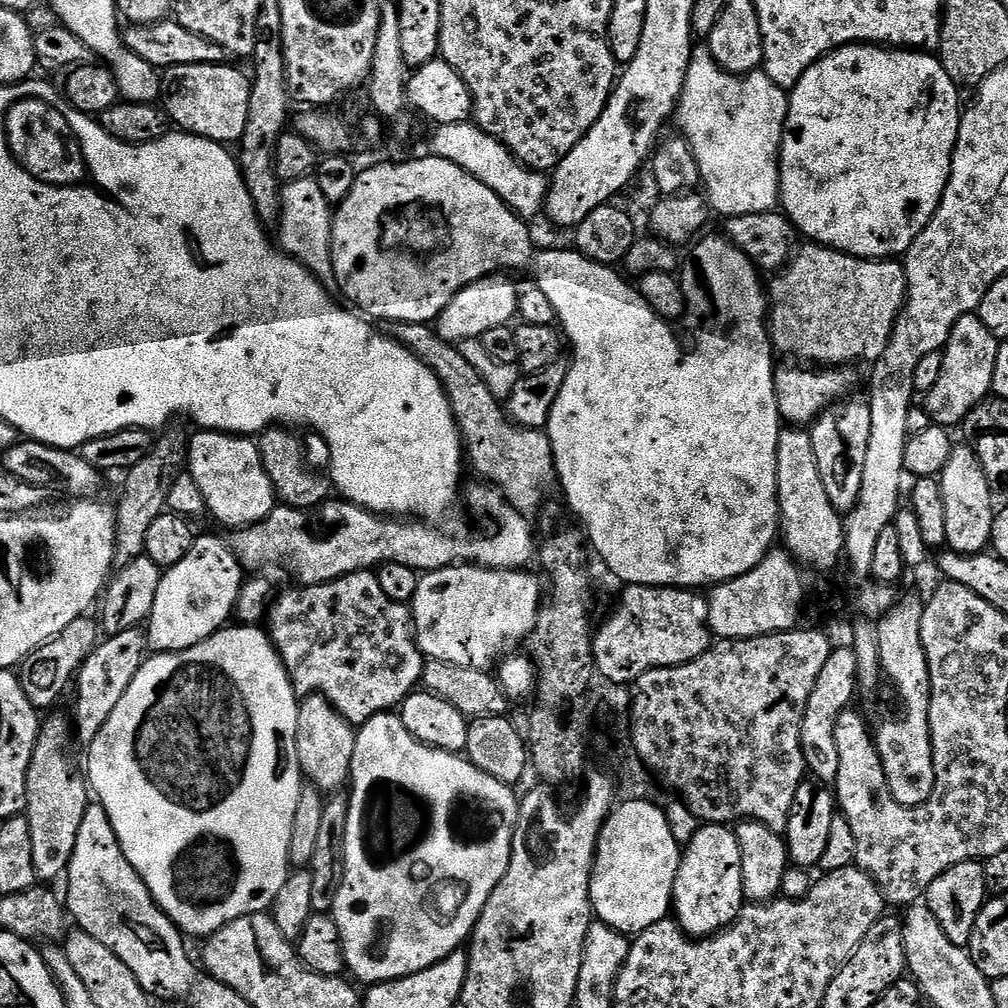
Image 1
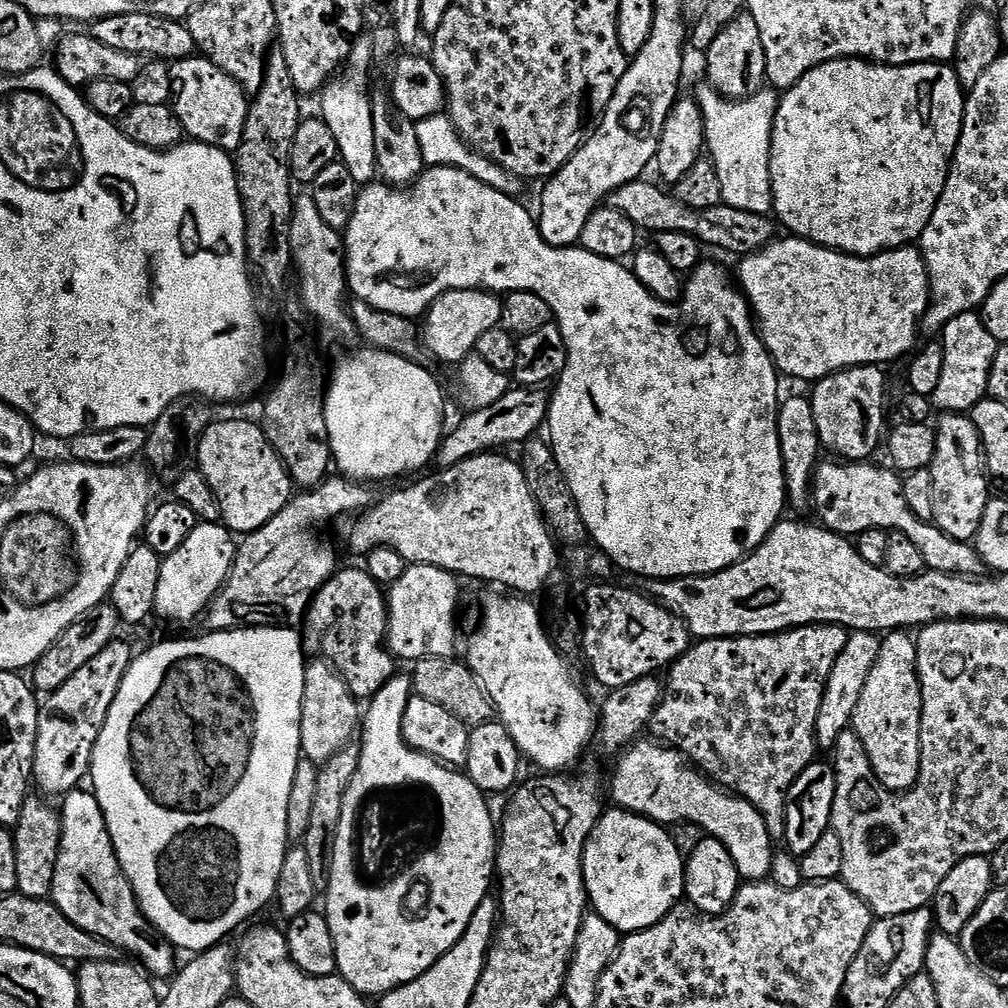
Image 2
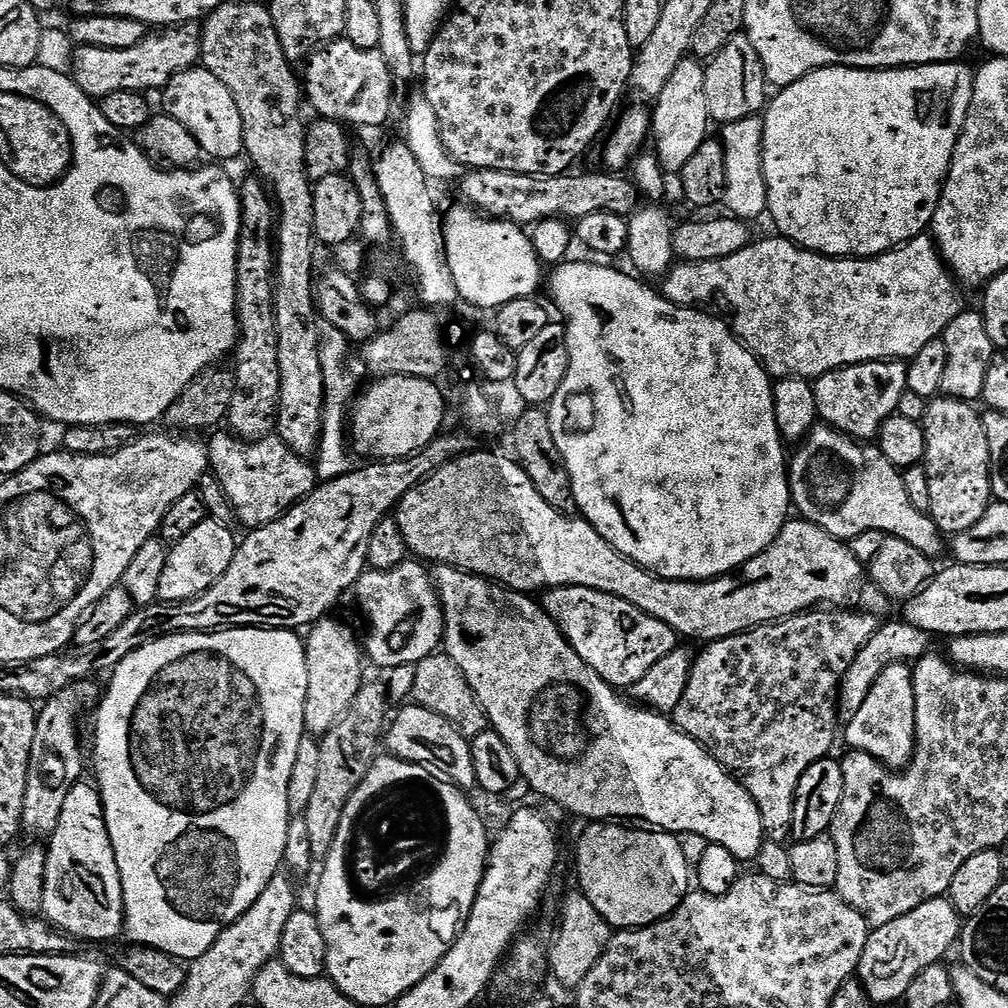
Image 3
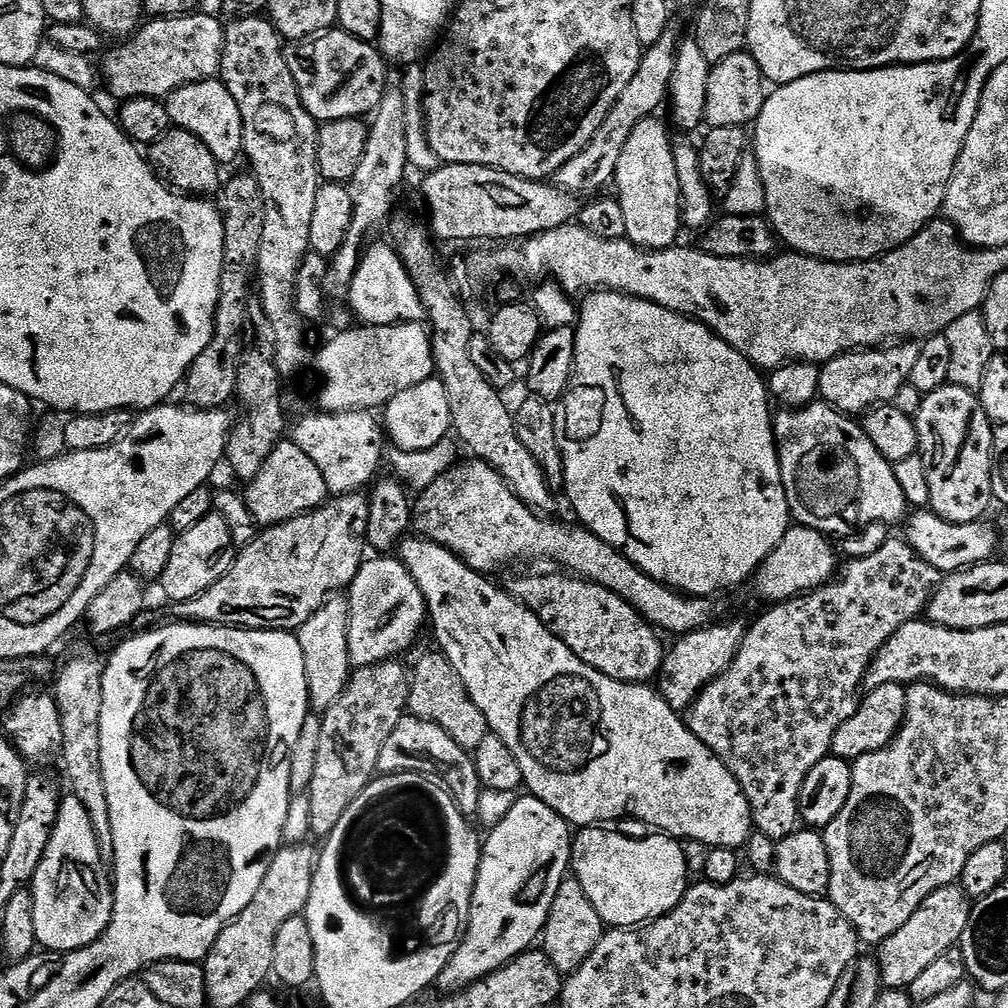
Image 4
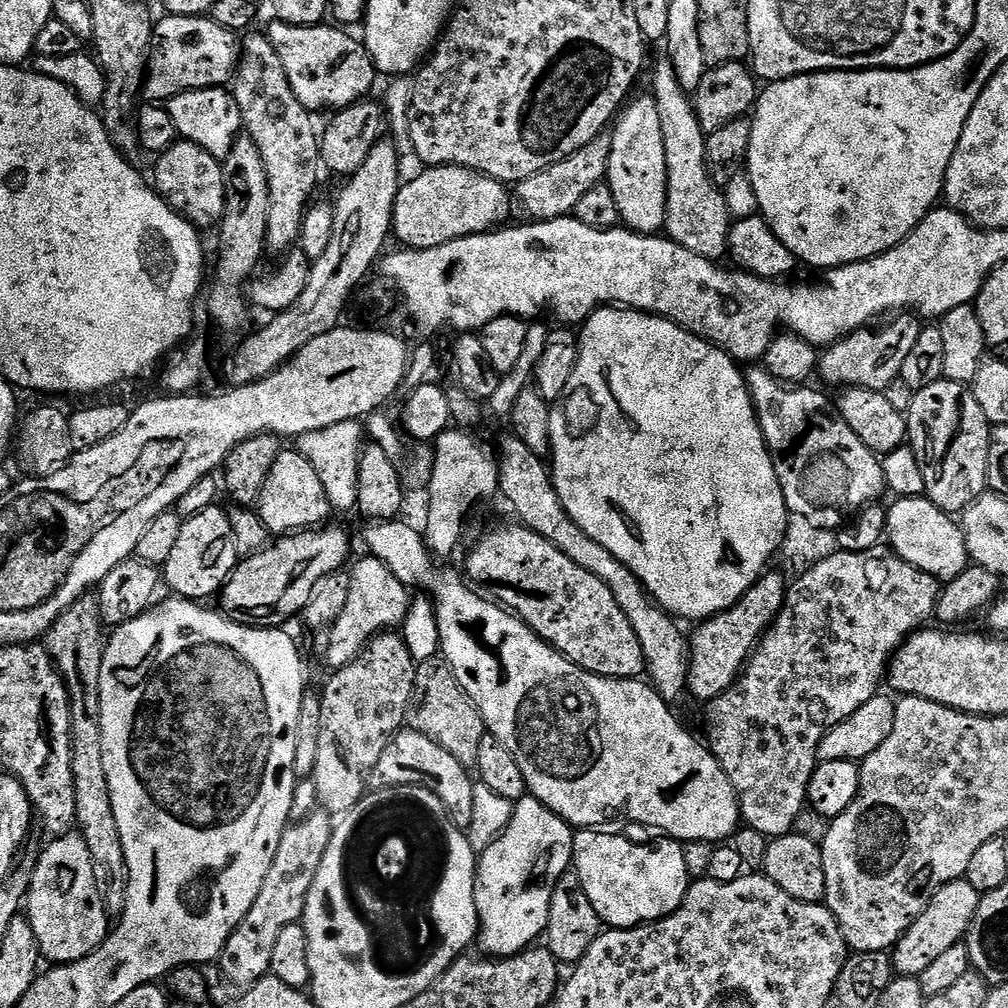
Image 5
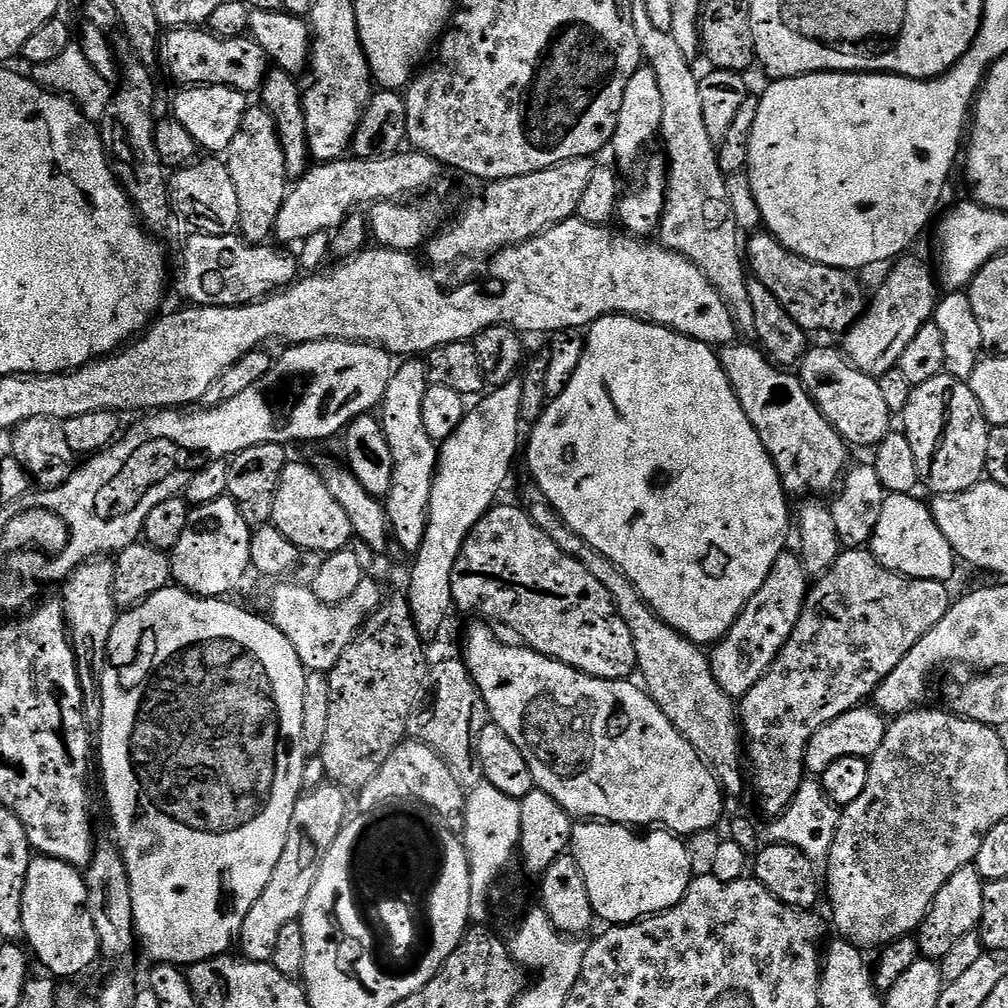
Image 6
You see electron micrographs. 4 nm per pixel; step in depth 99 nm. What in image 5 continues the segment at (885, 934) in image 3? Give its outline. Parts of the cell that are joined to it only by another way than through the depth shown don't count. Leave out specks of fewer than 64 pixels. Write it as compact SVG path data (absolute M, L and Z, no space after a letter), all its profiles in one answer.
M967 878L950 882L932 895L926 911L906 930L891 953L895 971L904 978L918 978L926 966L931 966L950 946L961 943L968 935L982 893L970 886Z

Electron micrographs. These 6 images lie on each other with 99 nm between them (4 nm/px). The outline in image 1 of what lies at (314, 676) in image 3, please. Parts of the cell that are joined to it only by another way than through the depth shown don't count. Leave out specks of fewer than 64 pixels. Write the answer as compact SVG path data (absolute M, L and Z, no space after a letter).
M306 696L300 700L298 710L298 762L303 779L321 793L331 794L343 789L352 774L352 759L356 745L357 729L348 723L342 714L325 696Z

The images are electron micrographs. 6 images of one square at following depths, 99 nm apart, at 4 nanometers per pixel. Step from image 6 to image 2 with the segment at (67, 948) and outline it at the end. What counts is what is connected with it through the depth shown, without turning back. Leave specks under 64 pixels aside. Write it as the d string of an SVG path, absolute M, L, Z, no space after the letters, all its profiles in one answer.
M88 790L68 793L63 797L62 804L64 804L64 808L59 809L60 853L54 870L50 897L52 903L58 906L58 910L62 910L62 914L66 914L66 918L70 918L70 922L74 922L74 926L82 926L82 930L102 938L107 944L112 944L120 949L121 953L128 955L129 952L130 955L137 956L137 958L132 958L139 961L145 973L151 974L153 977L171 977L178 968L178 963L176 964L177 949L173 948L172 943L144 917L144 911L141 910L140 903L136 900L134 890L120 868L106 826L106 818L102 814L102 806L97 802L95 795Z

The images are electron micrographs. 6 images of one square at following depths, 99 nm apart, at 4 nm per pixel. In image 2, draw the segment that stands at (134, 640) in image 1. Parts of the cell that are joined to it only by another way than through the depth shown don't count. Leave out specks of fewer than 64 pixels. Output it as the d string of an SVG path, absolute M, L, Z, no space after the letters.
M123 638L112 640L110 646L101 650L91 662L86 662L66 686L58 686L58 690L43 701L32 774L35 787L37 784L45 797L63 798L77 791L83 780L85 783L92 770L98 734L102 734L102 726L106 726L106 714L110 714L110 706L114 706L114 698L118 698L118 686L122 686L122 678L126 678L126 670L130 670L133 659L134 651Z

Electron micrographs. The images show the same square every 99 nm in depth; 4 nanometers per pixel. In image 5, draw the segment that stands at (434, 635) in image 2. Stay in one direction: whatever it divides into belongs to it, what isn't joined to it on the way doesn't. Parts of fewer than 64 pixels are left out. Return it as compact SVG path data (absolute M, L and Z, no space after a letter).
M368 554L365 557L365 560L351 565L350 598L346 598L346 606L342 606L340 617L327 629L328 649L324 656L332 663L333 669L350 663L381 632L399 629L407 617L409 585L398 579L376 556Z

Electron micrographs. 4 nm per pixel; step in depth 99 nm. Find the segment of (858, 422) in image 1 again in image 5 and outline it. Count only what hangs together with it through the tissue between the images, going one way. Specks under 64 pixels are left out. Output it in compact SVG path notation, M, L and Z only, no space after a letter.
M900 314L893 320L896 320L893 324L859 328L857 332L842 337L837 344L825 347L818 360L819 379L844 388L869 388L875 392L889 388L900 379L902 365L906 363L910 350L914 350L914 342L918 342L922 327L921 321L912 314Z

